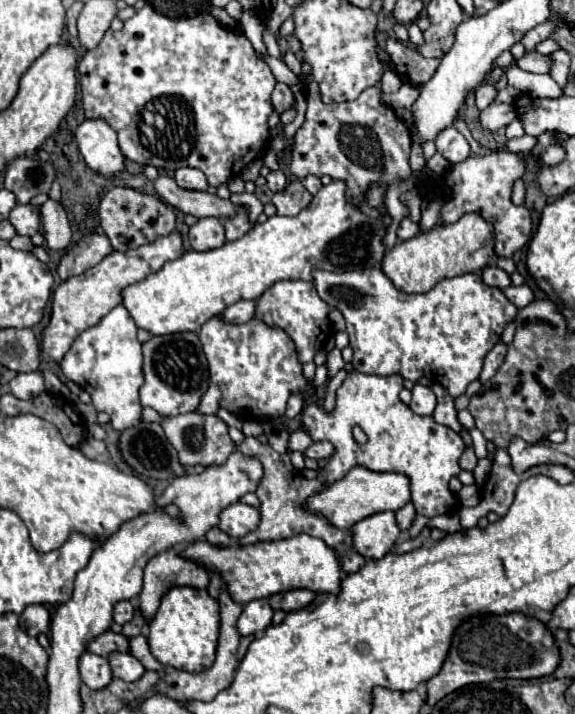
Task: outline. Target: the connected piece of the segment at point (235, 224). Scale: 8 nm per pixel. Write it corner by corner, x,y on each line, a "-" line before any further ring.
241,210
235,218
225,220
223,226
225,226
225,232
227,232
227,240
229,242
243,238
249,232
249,228
251,228
249,226
249,218
247,218
247,210

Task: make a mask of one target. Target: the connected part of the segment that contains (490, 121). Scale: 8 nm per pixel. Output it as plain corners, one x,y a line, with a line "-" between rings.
489,104
483,112
481,112
481,124
487,130
497,130
507,126
511,120
515,120
517,114
513,110
511,104

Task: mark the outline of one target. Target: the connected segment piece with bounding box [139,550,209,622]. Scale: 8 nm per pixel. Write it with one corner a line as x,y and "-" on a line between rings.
167,550
157,554
145,566
143,590
139,594
139,610
141,616
151,622
159,600
173,586
191,586
191,588
207,588
209,572
199,564
181,558
175,550

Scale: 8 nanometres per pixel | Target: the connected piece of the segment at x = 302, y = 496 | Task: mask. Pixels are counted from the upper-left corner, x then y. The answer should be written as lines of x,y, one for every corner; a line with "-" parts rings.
245,438
241,446
237,446
239,452
243,454
249,454
249,456
255,456
261,460
263,464
263,480
257,488
257,498
261,500
261,506
259,506
259,512
261,512
261,522
259,522
259,528
255,532
249,532
247,536
243,536
239,542
241,544
253,544
253,542
261,542
261,540
281,540
281,538
289,538
289,536
295,536
295,534
309,534
309,536
317,536
321,538
329,548
333,548
337,554
353,548
353,540
351,540
351,530
341,530
341,528
335,528
325,516
321,514
313,514
305,508
307,504
307,498
319,494
323,488
327,488
327,484
321,480
321,478
315,478
315,480
309,480
305,478
302,473
295,472
293,466
291,466
291,460
289,460
289,454
279,454
275,452
271,446
265,446
261,444
257,438

